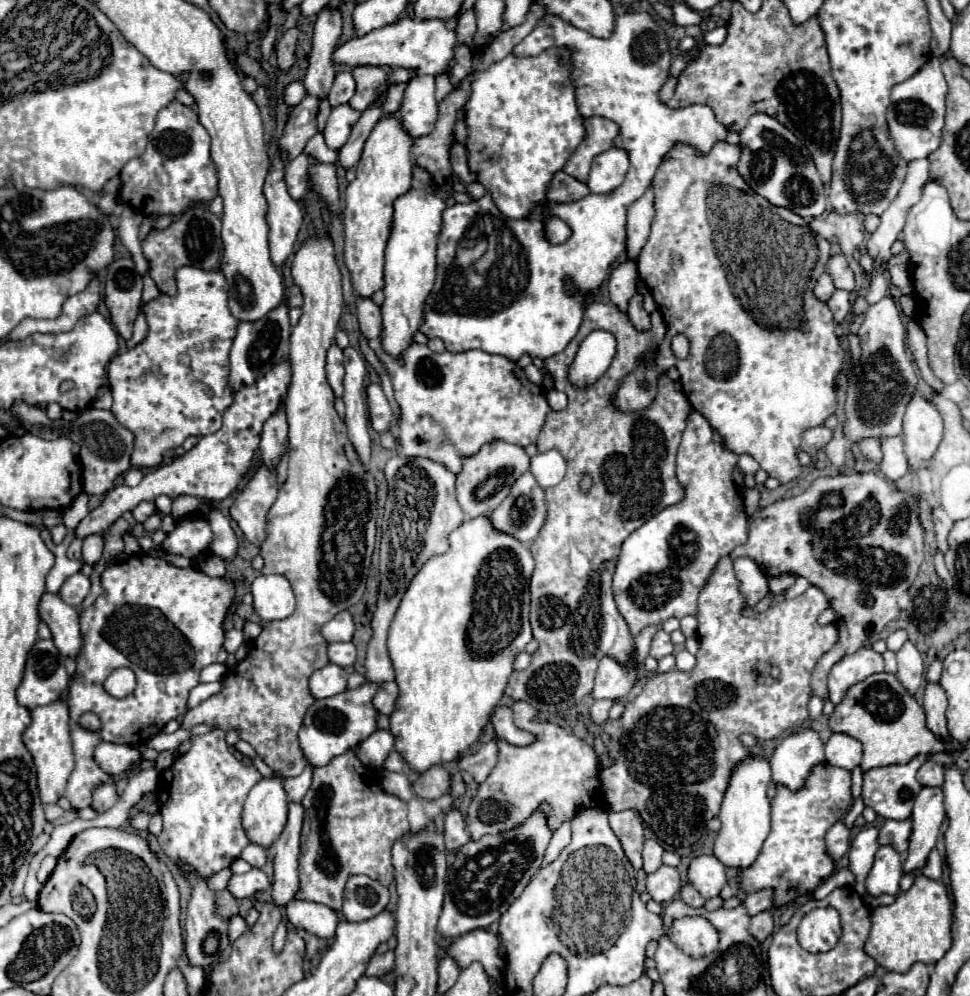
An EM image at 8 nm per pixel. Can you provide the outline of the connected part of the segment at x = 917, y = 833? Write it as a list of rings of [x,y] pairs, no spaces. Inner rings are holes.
[[[923,787],[915,797],[915,807],[911,813],[913,831],[909,837],[909,851],[903,863],[903,871],[919,871],[925,865],[929,851],[935,847],[939,827],[945,819],[943,793],[941,789]]]

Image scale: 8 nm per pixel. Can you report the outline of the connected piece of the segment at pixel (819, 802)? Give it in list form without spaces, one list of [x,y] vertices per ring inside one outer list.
[[[819,763],[811,769],[811,777],[807,777],[799,793],[791,793],[785,785],[777,785],[777,793],[771,799],[771,833],[755,865],[739,869],[741,887],[747,893],[771,889],[775,907],[793,903],[799,895],[813,893],[835,873],[835,859],[827,853],[825,833],[833,823],[845,817],[851,801],[851,771],[827,763]]]

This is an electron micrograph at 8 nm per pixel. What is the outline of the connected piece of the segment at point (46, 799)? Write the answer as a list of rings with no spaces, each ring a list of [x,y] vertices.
[[[59,699],[51,705],[41,705],[31,711],[31,725],[23,731],[23,743],[31,751],[35,767],[37,767],[37,783],[43,803],[55,803],[67,785],[67,779],[75,767],[75,757],[71,749],[71,733],[69,733],[69,707],[67,701]]]

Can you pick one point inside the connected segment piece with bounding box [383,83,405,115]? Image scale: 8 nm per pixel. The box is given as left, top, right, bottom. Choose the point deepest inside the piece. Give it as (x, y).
(396, 92)

